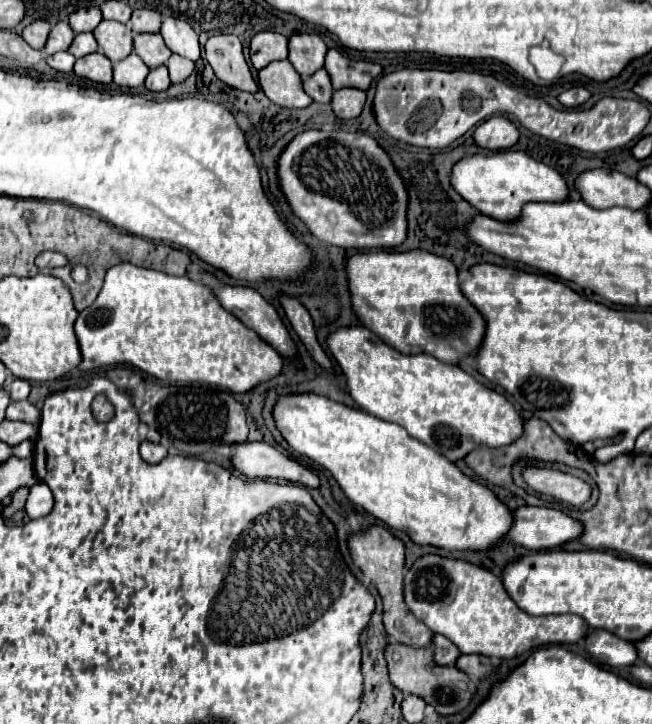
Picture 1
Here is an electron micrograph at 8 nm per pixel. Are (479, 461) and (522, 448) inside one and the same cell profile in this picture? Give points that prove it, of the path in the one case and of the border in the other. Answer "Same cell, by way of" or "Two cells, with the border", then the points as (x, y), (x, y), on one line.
Same cell, by way of (499, 459)

